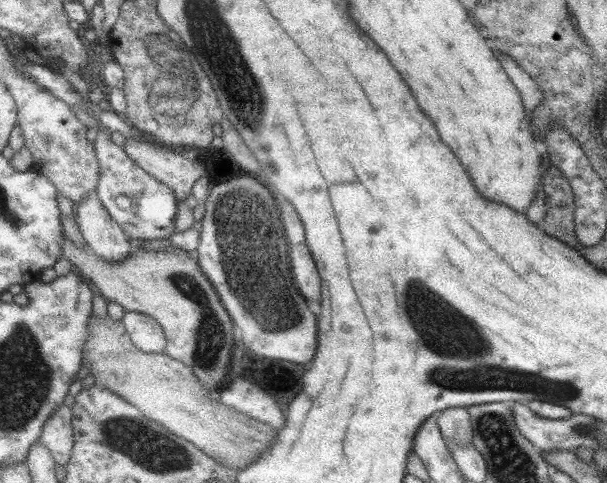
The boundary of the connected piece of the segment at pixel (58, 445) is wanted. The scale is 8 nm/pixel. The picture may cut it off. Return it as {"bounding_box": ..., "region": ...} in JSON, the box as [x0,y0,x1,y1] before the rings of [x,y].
{"bounding_box":[39,404,74,465],"region":[[[65,404],[43,424],[39,442],[52,453],[56,464],[66,465],[74,446],[73,412]]]}

